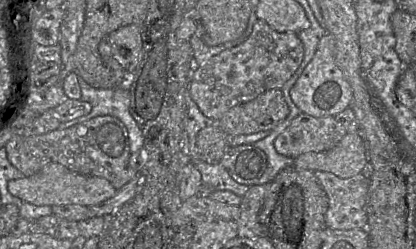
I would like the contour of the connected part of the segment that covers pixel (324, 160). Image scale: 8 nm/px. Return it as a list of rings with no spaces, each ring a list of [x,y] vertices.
[[[360,132],[347,133],[332,149],[303,153],[293,166],[297,169],[331,172],[340,178],[351,178],[368,168],[366,144]]]

